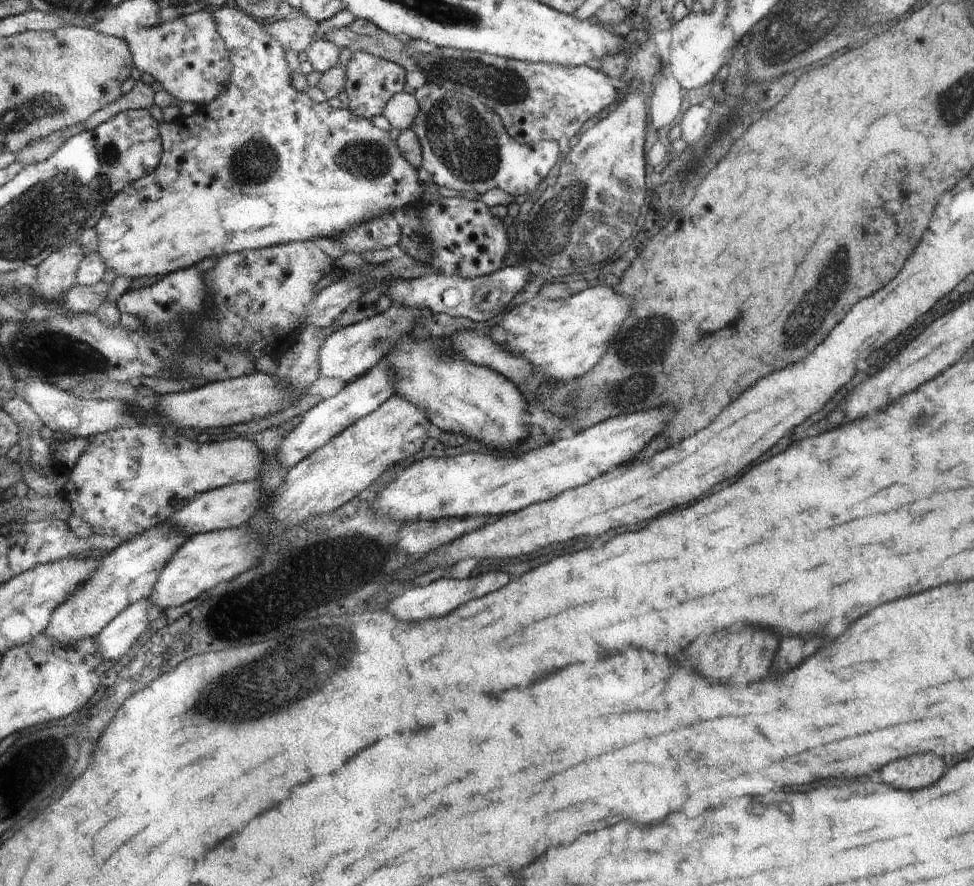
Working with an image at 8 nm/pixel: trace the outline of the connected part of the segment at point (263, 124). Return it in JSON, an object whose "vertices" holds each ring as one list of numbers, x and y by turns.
{"vertices":[[230,2,217,10,216,16,234,63,230,90,223,92,212,103,212,108,208,106,208,114,200,110,200,114,195,114,191,119,179,116,172,122,160,122,162,139,165,140,162,164,156,172,129,184,122,192,115,195,96,226,101,234,100,252,109,260,111,267,118,270,122,276,132,279,149,276,156,280,157,276,167,277,169,274,195,267,206,258,218,259,230,252,255,251,294,241,312,241,315,238,337,239,346,231,352,231,362,223,368,223,386,213,392,213,393,210,401,209,410,214,421,205,420,198,424,192,425,178,420,170,414,168,402,156,396,140,390,138,389,132,378,128,371,119,352,113,349,108,334,108,327,100,319,103,312,100,305,92,294,90,290,82,290,68,288,68,288,62,284,60,281,44,268,32,264,32,262,24,246,16,245,10]]}

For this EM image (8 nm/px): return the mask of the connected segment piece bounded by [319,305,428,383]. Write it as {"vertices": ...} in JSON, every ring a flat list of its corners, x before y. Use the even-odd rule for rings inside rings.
{"vertices":[[392,305,385,312,333,332,319,350,319,376,344,379,348,383,349,380,365,375,376,367,382,358,387,358,395,343,412,333,413,326,419,322,414,318,414,314,419,312,426,313,428,310,413,308,412,312,408,307]]}

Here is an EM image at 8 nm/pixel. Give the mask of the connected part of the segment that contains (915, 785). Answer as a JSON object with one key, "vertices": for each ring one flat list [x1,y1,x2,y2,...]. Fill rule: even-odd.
{"vertices":[[922,754,922,756,908,756,906,760,896,760,894,764,890,764,890,768,882,768,880,778,882,782,895,789,918,790,936,783,942,774,944,774,944,760,936,758,934,754]]}

